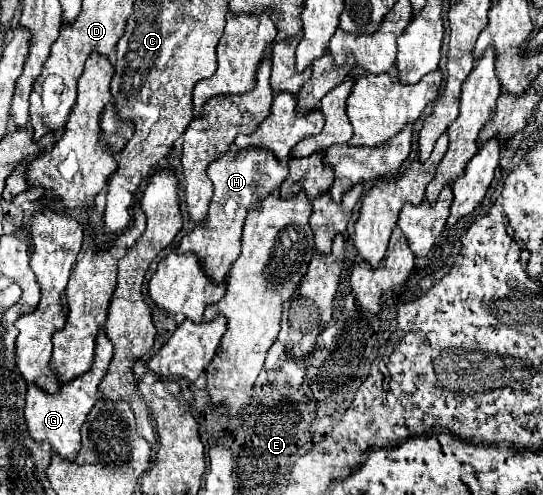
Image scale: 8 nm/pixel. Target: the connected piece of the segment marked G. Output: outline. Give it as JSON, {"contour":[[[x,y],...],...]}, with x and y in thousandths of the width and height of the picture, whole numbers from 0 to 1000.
{"contour":[[[186,671],[182,687],[179,687],[179,715],[175,715],[175,735],[168,739],[164,752],[157,752],[153,760],[123,772],[112,780],[105,800],[87,800],[83,792],[72,792],[72,784],[53,784],[50,788],[50,804],[46,804],[46,857],[53,869],[53,881],[79,897],[94,897],[94,909],[112,921],[116,929],[134,929],[149,905],[149,881],[145,869],[160,844],[160,836],[168,832],[171,816],[179,812],[179,784],[182,772],[193,764],[201,731],[208,719],[208,703],[204,691],[197,687],[193,671]]]}

